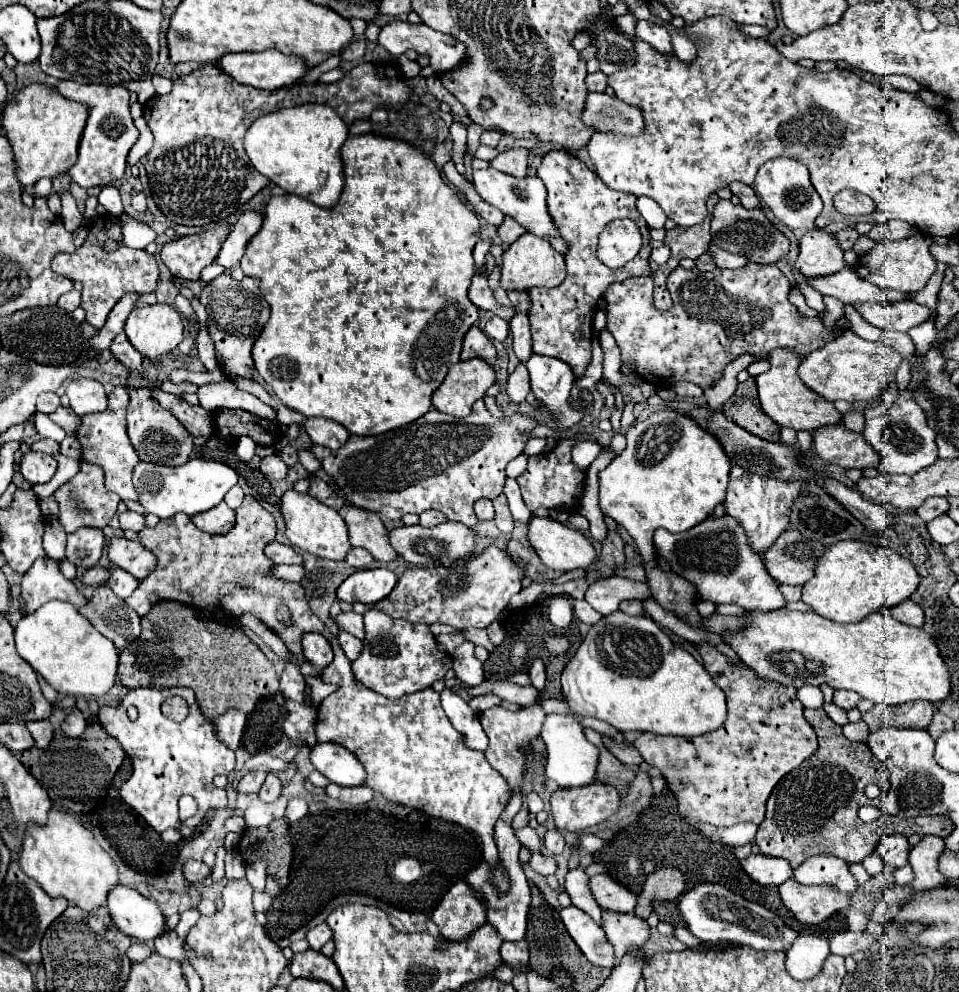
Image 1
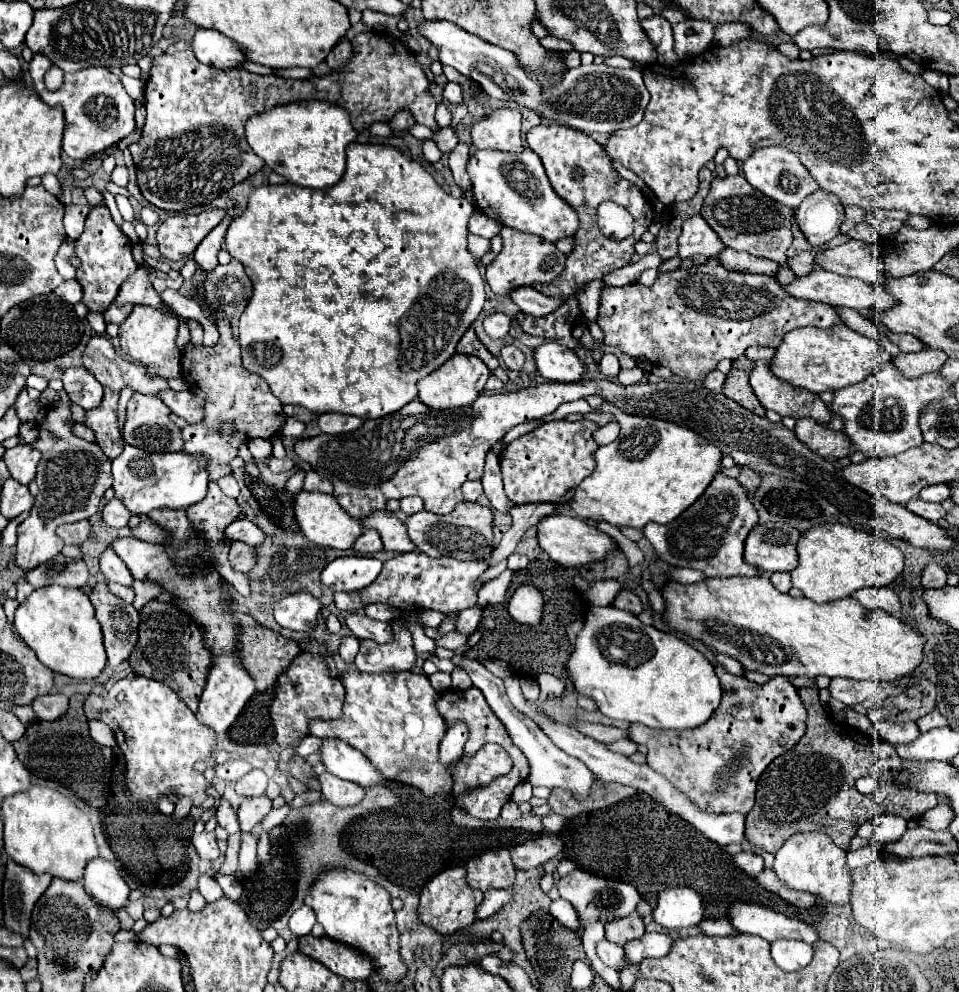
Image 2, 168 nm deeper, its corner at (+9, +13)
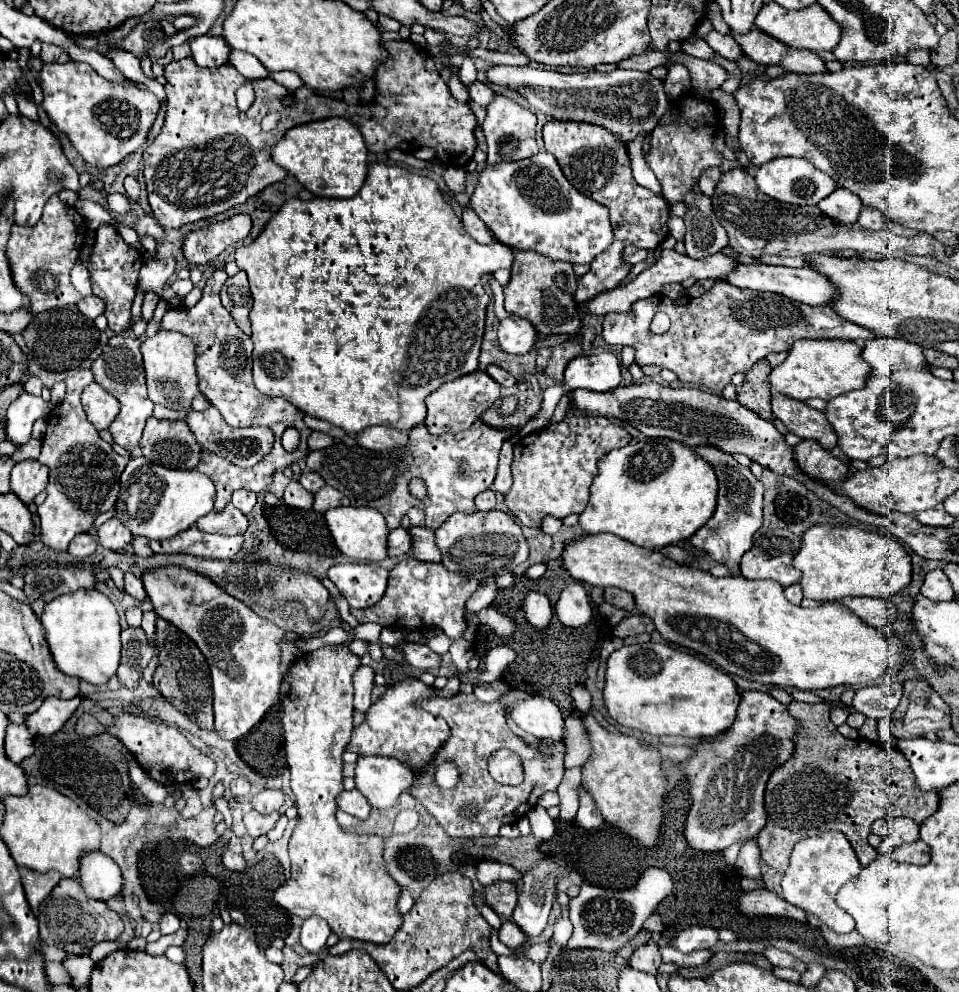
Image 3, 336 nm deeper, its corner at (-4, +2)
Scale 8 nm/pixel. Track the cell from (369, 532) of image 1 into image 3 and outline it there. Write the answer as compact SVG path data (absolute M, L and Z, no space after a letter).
M410 527L412 533L412 551L418 561L430 561L430 563L440 563L442 555L440 549L436 547L436 537L432 529L424 527Z

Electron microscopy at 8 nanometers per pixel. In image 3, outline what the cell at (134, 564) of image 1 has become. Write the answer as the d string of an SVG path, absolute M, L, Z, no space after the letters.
M156 567L144 573L144 587L158 617L184 631L208 661L214 689L214 729L224 739L240 739L280 701L280 643L286 631L258 617L208 577L184 567Z

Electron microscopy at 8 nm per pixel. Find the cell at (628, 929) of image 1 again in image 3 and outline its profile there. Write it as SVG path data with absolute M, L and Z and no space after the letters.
M650 941L648 945L642 945L638 947L632 957L630 957L630 967L638 969L638 971L644 971L648 975L656 975L658 967L662 963L662 957L660 957L660 949L654 941Z

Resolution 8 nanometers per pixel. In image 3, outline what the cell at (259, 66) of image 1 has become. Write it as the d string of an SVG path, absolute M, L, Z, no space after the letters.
M202 35L190 39L190 49L192 57L200 67L218 67L228 63L230 47L222 37L212 37L212 35Z

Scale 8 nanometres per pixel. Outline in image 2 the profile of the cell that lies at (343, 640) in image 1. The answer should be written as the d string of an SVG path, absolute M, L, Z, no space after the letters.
M343 636L341 640L341 646L339 646L339 654L345 662L353 662L355 654L359 650L359 640L355 636Z

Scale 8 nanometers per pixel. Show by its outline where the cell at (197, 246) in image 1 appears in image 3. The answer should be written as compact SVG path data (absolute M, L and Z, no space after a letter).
M232 215L226 221L212 223L204 229L192 231L184 239L184 255L192 265L206 265L218 257L228 245L234 245L248 237L252 229L250 215Z

